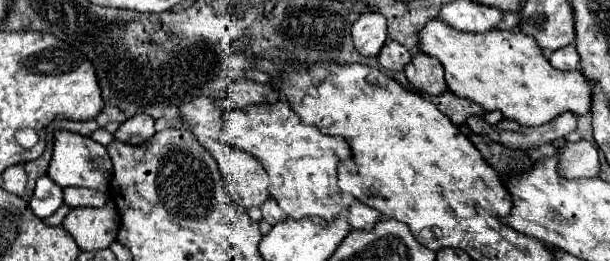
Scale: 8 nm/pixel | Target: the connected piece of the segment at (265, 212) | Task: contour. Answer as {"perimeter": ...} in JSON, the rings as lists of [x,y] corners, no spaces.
{"perimeter":[[[272,197],[262,205],[262,217],[264,217],[264,221],[268,221],[270,225],[280,223],[280,221],[284,221],[284,219],[286,219],[284,211],[280,211],[280,207],[276,205],[276,201],[274,201]]]}

